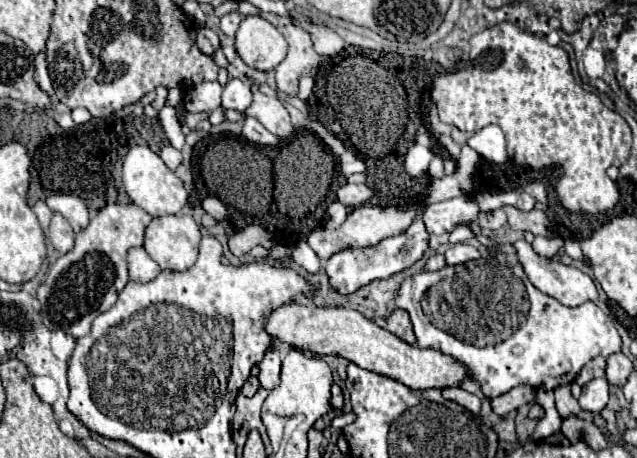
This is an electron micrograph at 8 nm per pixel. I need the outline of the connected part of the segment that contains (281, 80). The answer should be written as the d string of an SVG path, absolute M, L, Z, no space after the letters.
M290 23L282 27L282 35L286 37L290 49L288 57L276 67L276 85L286 95L298 95L298 81L302 75L318 69L326 59L314 51L312 37L298 23Z

